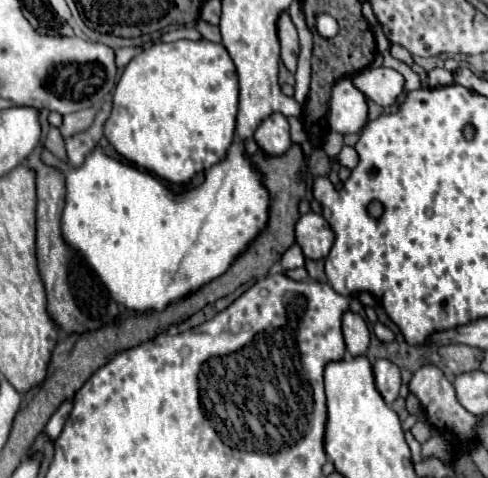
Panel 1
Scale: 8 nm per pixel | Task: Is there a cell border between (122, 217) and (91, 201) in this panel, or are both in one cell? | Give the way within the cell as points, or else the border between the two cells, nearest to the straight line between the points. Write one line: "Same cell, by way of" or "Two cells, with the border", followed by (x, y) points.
Same cell, by way of (102, 209)

